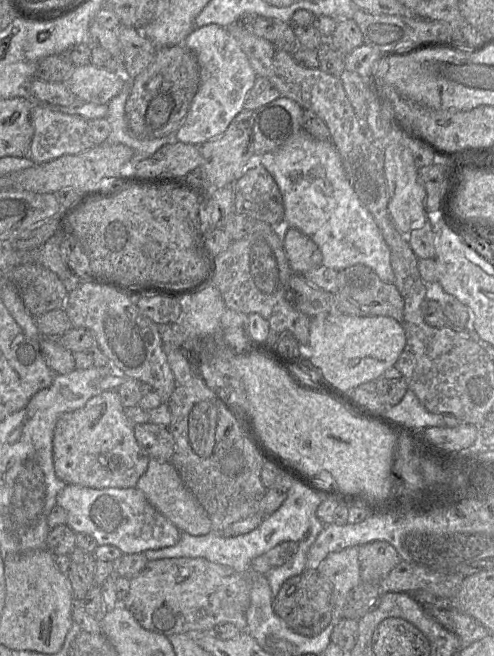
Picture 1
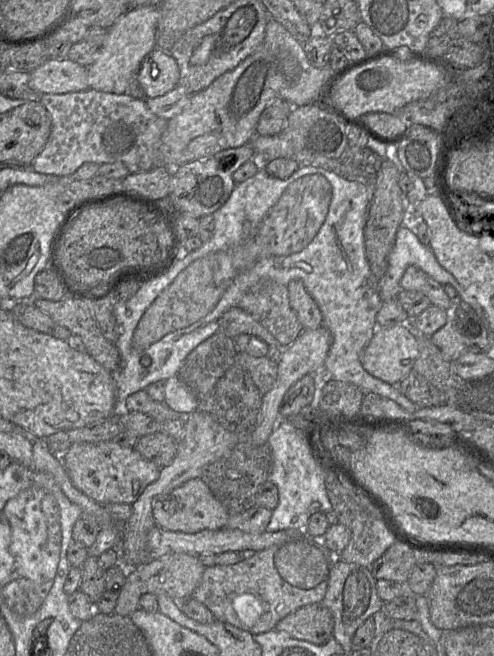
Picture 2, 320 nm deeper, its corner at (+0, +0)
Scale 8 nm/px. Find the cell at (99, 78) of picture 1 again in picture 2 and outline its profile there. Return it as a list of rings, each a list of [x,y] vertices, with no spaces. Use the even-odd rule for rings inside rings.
[[[68,58],[47,59],[30,72],[29,86],[39,95],[84,91],[89,89],[87,68]]]

